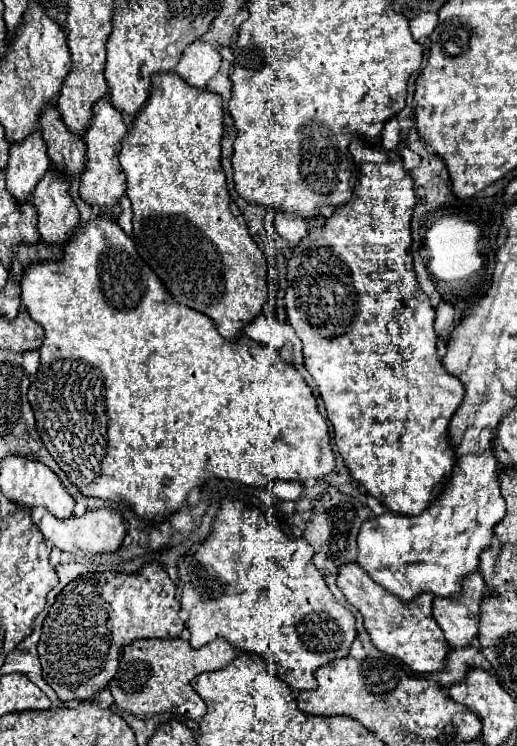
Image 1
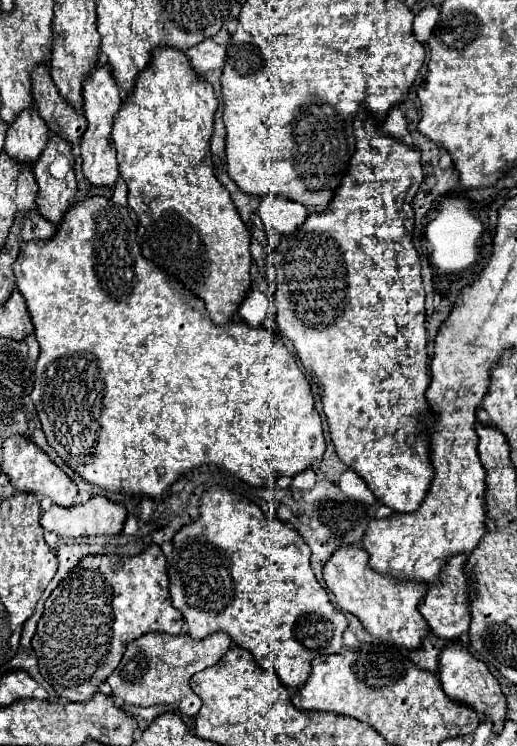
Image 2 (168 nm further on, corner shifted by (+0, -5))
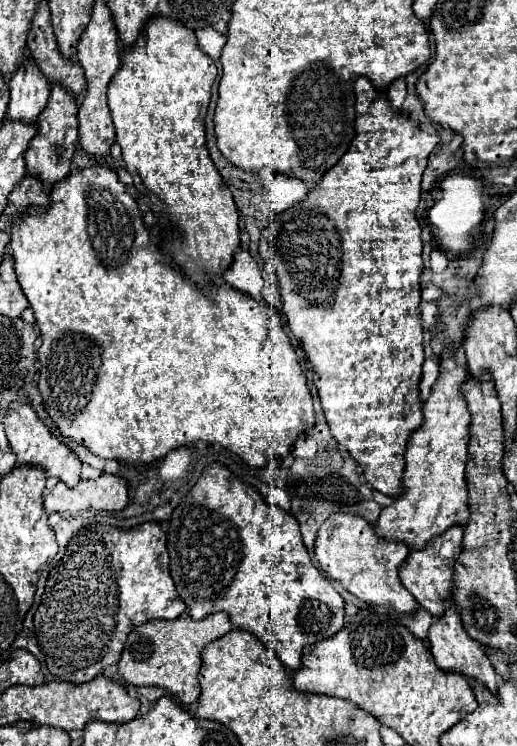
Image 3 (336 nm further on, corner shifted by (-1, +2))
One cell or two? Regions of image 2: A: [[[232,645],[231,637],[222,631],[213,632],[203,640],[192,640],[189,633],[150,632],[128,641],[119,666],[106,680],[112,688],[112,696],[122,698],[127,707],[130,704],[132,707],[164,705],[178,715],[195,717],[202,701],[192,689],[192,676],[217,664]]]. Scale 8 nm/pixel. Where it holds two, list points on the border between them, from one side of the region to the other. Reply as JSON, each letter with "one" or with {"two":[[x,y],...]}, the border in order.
{"A":"one"}

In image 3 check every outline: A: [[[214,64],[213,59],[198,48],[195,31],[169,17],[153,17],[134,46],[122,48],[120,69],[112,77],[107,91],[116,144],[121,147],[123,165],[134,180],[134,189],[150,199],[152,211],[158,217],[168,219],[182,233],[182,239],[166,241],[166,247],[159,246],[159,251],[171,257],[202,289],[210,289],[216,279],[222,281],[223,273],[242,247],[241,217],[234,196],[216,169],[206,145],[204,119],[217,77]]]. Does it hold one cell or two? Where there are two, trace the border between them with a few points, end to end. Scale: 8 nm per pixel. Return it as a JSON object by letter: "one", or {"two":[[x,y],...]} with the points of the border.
{"A":"one"}

